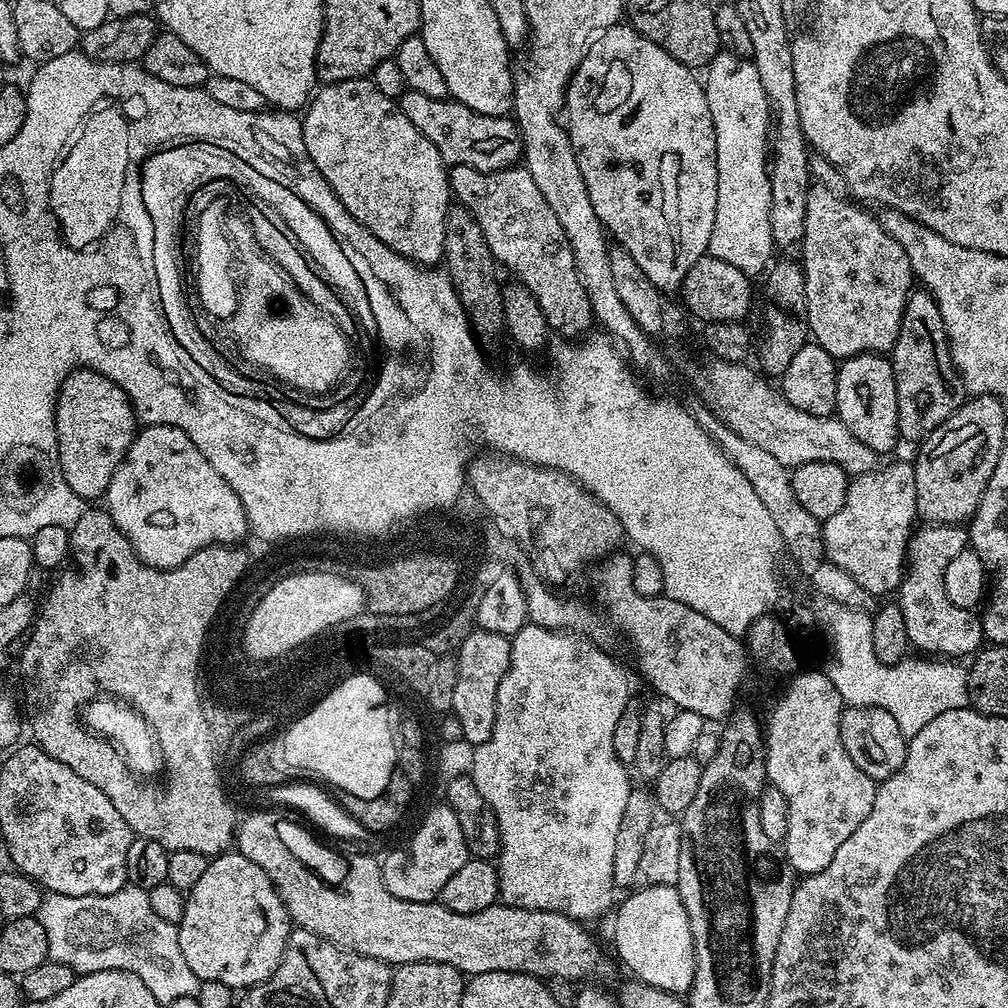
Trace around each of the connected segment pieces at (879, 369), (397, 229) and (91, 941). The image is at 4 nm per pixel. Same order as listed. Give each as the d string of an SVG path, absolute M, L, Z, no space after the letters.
M884 354L850 356L837 367L835 415L862 442L877 454L892 452L901 443L898 430L898 394L894 386L894 370L891 359Z
M368 78L326 84L313 95L302 123L307 160L314 162L315 175L328 185L344 209L398 255L421 266L439 265L444 259L443 242L450 209L448 168L442 154L438 154L438 146L402 114L399 103L386 98Z
M124 885L117 893L110 895L62 896L47 893L40 901L36 915L46 931L49 959L65 962L79 975L96 973L100 970L120 969L138 974L146 982L146 990L158 998L162 1006L170 1006L178 998L196 996L201 981L190 970L182 955L179 927L170 922L162 922L151 909L147 889Z

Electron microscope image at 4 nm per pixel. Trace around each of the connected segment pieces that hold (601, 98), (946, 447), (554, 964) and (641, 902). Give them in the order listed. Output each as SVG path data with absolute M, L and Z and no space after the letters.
M617 26L606 30L595 48L582 58L578 70L572 76L572 82L568 85L566 97L566 127L568 139L572 141L572 148L576 152L576 161L582 170L582 178L586 182L586 191L589 194L590 203L594 206L594 213L604 225L607 235L611 237L619 247L624 248L642 266L646 278L654 282L654 286L660 288L661 293L669 294L681 287L690 274L690 266L698 262L708 251L711 230L714 228L715 206L717 205L718 191L718 162L716 161L716 135L714 134L714 122L710 118L710 106L706 102L703 83L696 80L697 73L688 68L682 62L678 62L662 46L650 42L641 32L631 26Z
M972 396L924 439L922 448L925 452L914 460L916 515L924 524L963 525L971 521L1006 443L1004 420L1006 413L998 398Z
M276 810L253 811L239 821L234 844L250 862L254 862L270 878L276 893L282 898L289 917L299 927L326 937L340 948L348 948L370 958L378 958L390 966L413 964L429 960L449 964L471 978L487 972L524 972L527 976L549 980L588 982L604 968L604 952L596 940L587 932L579 920L571 920L557 912L511 908L509 904L497 902L478 914L454 914L444 904L433 902L406 902L394 898L386 890L380 877L381 861L372 856L356 852L347 860L319 844L304 828L292 820L280 820Z
M667 884L666 886L650 886L649 888L636 888L632 893L633 896L628 896L624 901L619 904L615 909L616 912L616 925L612 928L612 940L616 943L616 952L620 955L620 960L633 972L635 979L641 984L649 984L652 988L657 988L663 992L671 992L673 994L684 994L691 989L694 982L694 970L696 969L696 947L694 946L694 938L690 934L690 918L686 914L686 906L682 902L680 892L673 885Z

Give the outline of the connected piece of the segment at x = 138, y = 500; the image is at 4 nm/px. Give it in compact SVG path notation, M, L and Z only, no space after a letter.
M149 424L137 431L128 453L124 455L124 461L110 478L107 500L106 510L112 516L112 521L128 539L136 555L152 568L179 568L186 558L200 551L202 546L236 546L250 532L246 510L238 494L230 490L226 478L222 478L222 474L210 466L202 450L190 442L188 435L174 426Z

